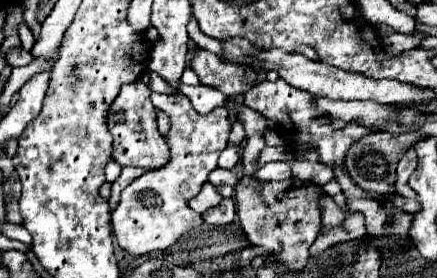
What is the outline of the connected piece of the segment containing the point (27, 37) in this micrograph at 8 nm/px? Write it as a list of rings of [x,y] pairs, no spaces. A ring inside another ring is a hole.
[[[22,21],[22,23],[19,25],[18,33],[22,47],[27,51],[31,51],[35,43],[35,38],[30,29],[28,28],[28,26],[26,25],[26,21]]]

